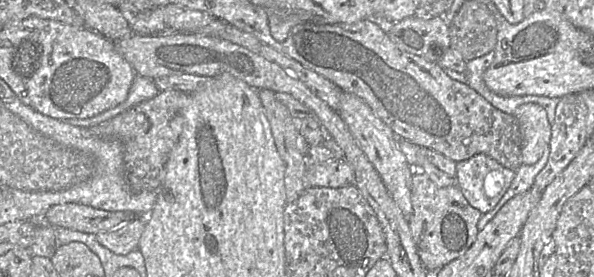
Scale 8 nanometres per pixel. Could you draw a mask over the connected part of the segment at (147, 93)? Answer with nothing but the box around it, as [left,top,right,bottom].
[64,76,160,127]

